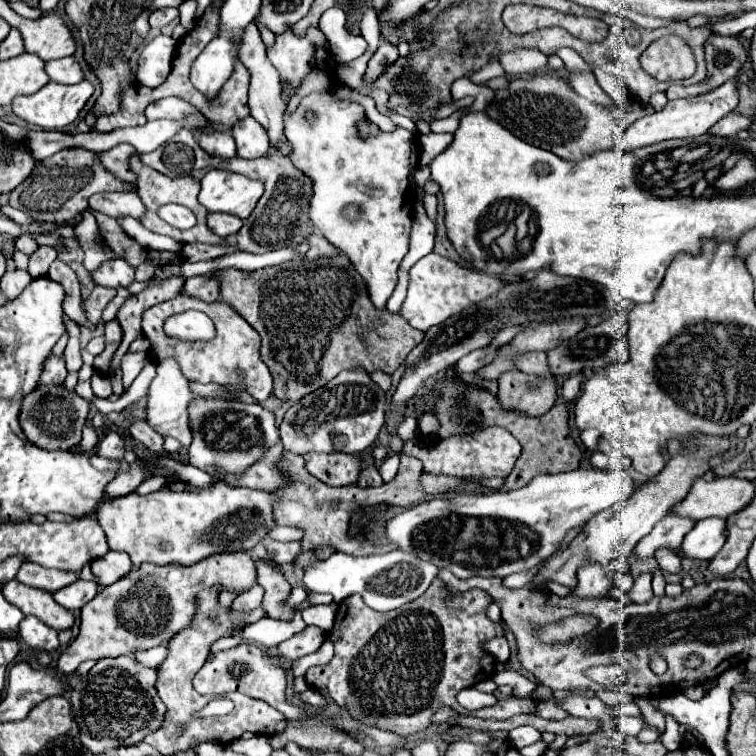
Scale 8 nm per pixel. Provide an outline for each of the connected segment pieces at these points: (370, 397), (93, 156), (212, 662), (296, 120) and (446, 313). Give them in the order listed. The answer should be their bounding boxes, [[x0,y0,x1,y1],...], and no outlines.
[[279,367,385,455],[9,147,135,221],[193,643,309,721],[285,91,419,309],[399,253,507,331]]

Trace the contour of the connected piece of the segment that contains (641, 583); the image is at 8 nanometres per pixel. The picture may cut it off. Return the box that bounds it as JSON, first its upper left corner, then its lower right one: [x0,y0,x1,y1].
[625,573,653,603]

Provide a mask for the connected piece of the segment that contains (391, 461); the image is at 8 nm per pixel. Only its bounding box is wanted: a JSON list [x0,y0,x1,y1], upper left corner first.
[379,454,400,483]

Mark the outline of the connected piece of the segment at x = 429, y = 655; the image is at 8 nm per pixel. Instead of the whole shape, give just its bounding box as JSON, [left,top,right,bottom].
[305,579,535,735]

